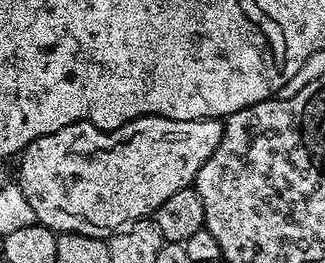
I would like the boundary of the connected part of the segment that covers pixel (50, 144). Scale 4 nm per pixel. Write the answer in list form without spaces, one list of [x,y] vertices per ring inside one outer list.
[[[137,117],[118,129],[100,129],[90,121],[77,121],[51,135],[35,139],[19,154],[19,184],[38,222],[57,233],[78,233],[105,237],[132,221],[148,218],[159,203],[175,191],[190,188],[197,172],[211,159],[223,139],[224,124],[216,117],[202,121],[176,121],[166,117]]]

